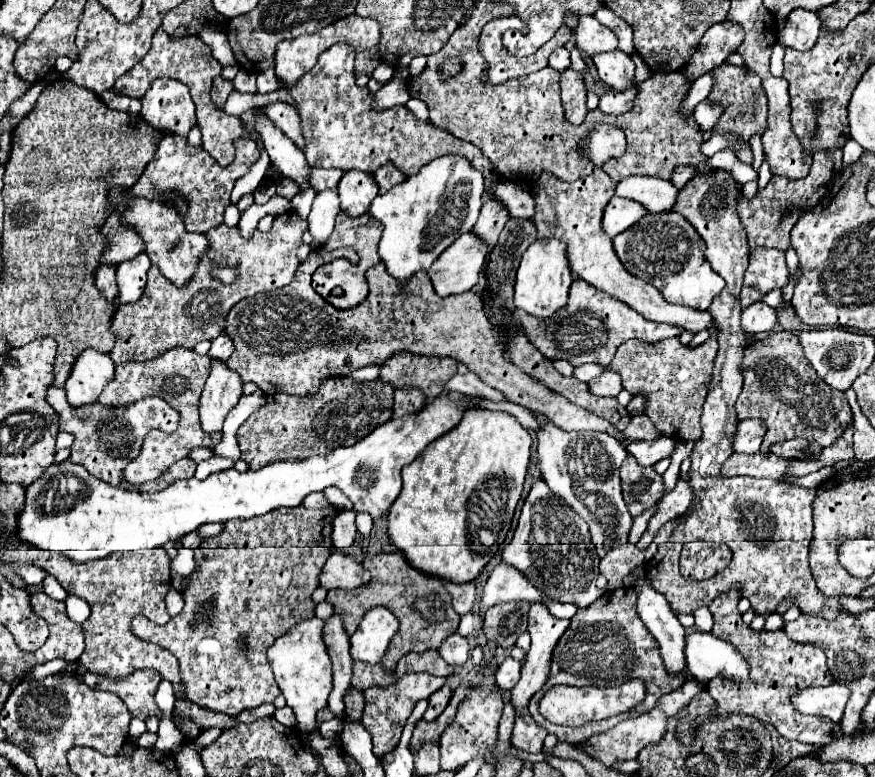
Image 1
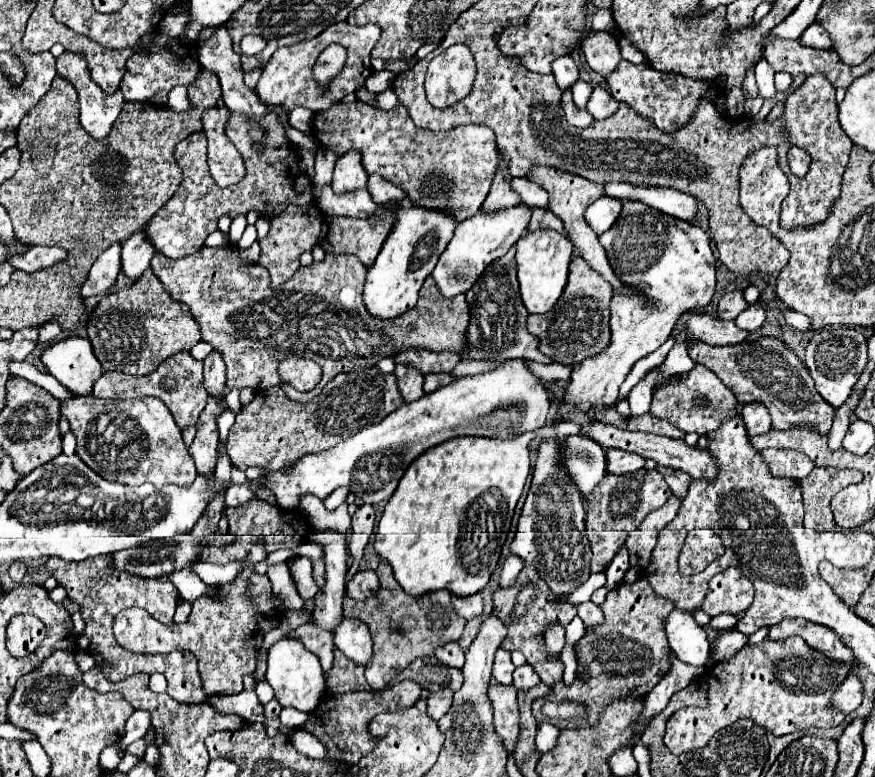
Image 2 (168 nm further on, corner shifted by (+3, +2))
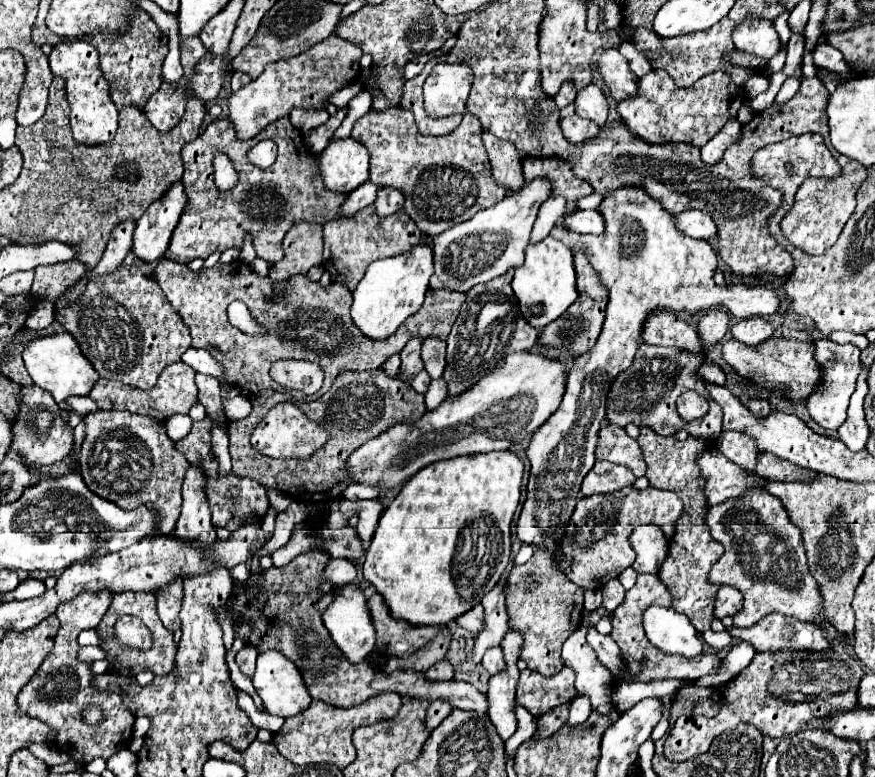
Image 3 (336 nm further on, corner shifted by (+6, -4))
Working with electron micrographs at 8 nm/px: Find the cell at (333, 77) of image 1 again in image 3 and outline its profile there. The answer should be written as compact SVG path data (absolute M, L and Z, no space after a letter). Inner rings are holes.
M393 106L381 112L371 110L363 118L359 118L353 126L353 140L363 142L363 146L369 150L371 156L369 180L373 180L377 186L391 186L401 190L405 196L405 212L413 218L417 228L427 236L439 236L445 230L453 228L455 224L473 218L479 210L491 208L505 198L507 190L497 186L491 178L491 166L481 136L483 136L483 128L479 128L479 120L469 112L463 116L459 128L453 130L451 134L439 138L423 136L415 126L413 114L401 106Z

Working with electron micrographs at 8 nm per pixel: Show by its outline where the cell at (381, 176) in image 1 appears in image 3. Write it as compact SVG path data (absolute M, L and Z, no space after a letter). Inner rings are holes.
M379 188L375 210L379 216L391 216L403 208L403 194L397 188Z

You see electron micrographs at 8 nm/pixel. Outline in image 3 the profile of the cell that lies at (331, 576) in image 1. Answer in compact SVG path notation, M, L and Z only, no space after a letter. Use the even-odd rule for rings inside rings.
M371 594L367 598L371 620L377 632L377 650L393 656L407 656L421 648L433 634L437 634L437 626L411 626L405 620L397 620L389 614L389 608L381 594Z

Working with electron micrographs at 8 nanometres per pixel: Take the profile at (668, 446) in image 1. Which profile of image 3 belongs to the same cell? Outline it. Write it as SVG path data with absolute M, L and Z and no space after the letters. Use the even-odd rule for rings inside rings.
M597 460L581 484L581 494L589 496L589 494L613 492L633 482L635 482L635 474L629 468L613 464L613 462Z

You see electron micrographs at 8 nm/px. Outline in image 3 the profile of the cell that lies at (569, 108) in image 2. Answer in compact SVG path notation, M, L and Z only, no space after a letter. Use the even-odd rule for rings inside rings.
M573 114L573 116L567 116L561 120L561 130L563 130L563 136L571 142L571 144L579 144L583 140L589 140L589 136L593 138L599 130L597 124L589 122L589 120L583 120L581 116Z

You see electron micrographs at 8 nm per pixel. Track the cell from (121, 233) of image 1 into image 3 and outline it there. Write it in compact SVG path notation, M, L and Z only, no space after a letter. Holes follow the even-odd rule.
M217 118L203 130L199 138L183 146L181 158L185 166L183 186L187 194L187 206L181 212L181 218L171 234L169 248L165 252L167 260L181 264L189 264L193 258L207 258L215 250L223 252L231 246L241 248L243 234L247 230L253 234L257 256L273 264L281 260L281 238L293 222L307 220L325 224L327 220L339 216L339 204L341 198L345 198L343 194L329 192L319 176L313 178L313 154L303 138L299 144L299 130L291 126L289 118L271 122L251 140L239 140L233 122L229 118ZM265 138L273 140L279 146L277 162L267 170L249 164L245 156L251 146ZM215 152L225 152L239 172L239 184L233 188L233 192L219 192L213 184L211 160Z

